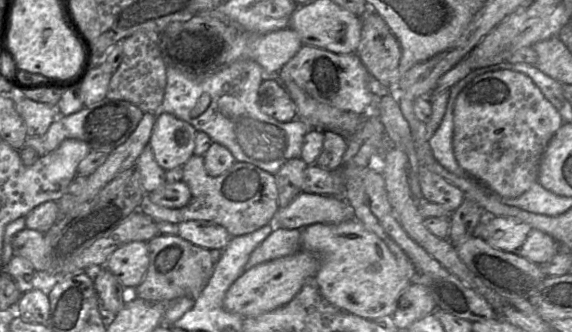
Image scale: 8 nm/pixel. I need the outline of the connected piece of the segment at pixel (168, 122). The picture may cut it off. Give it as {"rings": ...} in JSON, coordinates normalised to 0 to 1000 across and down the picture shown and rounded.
{"rings":[[[297,340],[274,346],[260,440],[288,512],[318,503],[339,467],[344,392]]]}

